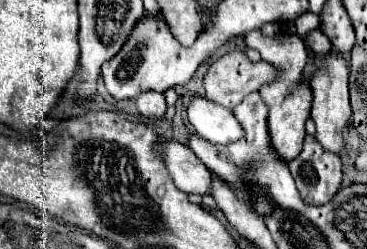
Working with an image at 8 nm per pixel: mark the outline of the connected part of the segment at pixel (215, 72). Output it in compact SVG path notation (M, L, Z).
M234 46L230 52L226 52L222 58L218 58L216 62L212 62L206 68L206 74L204 74L204 90L206 90L206 96L212 102L222 104L222 106L226 106L226 108L232 110L234 106L238 106L244 100L244 96L248 96L250 92L260 90L262 84L272 84L278 76L280 76L278 68L274 68L268 62L252 64L248 60L248 56L246 56L246 50L240 48L240 46Z

